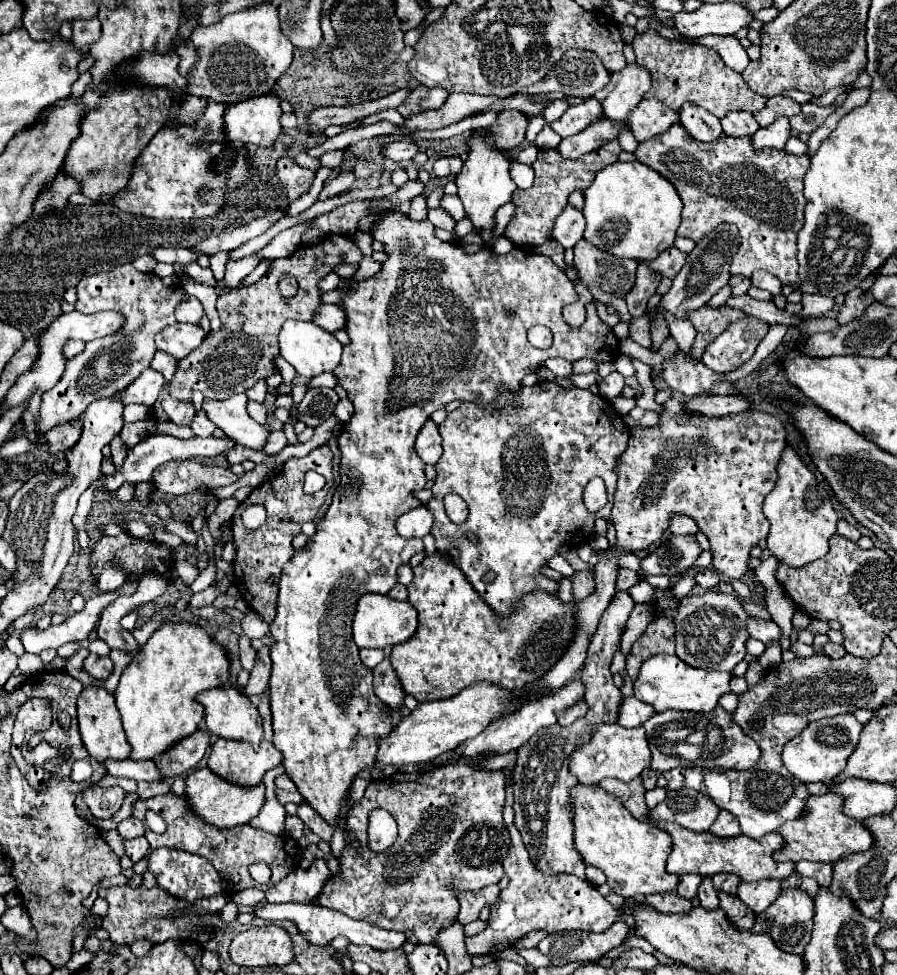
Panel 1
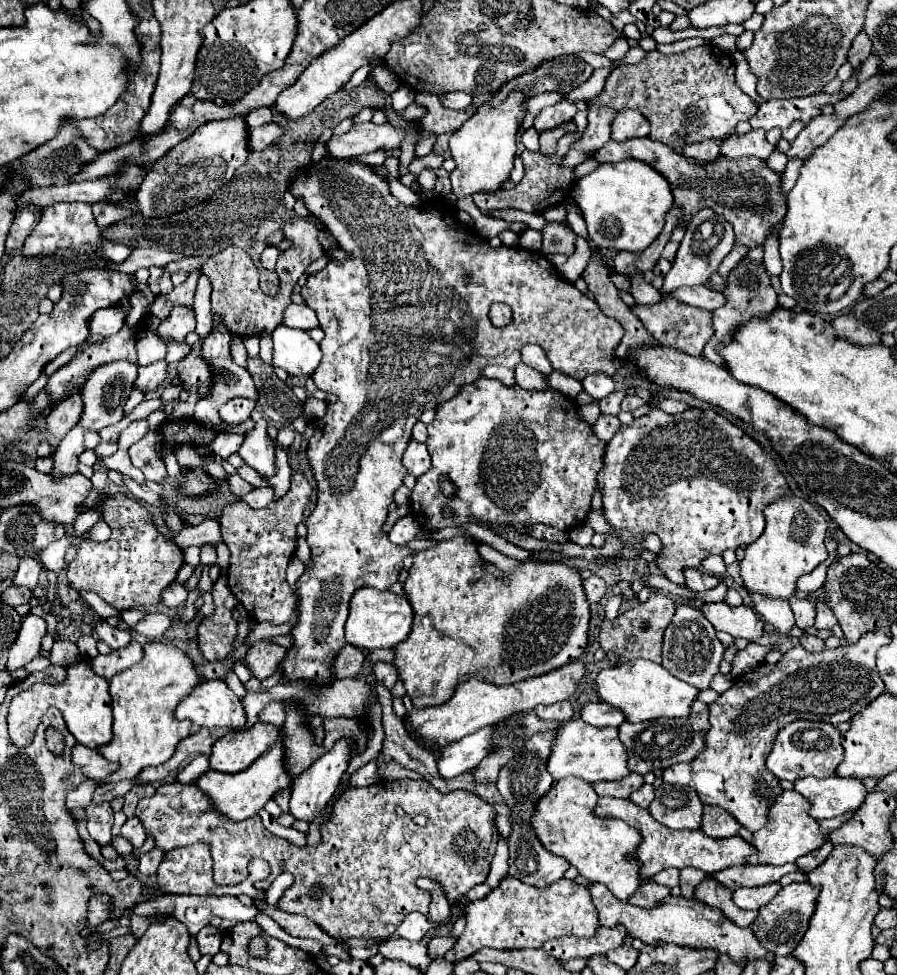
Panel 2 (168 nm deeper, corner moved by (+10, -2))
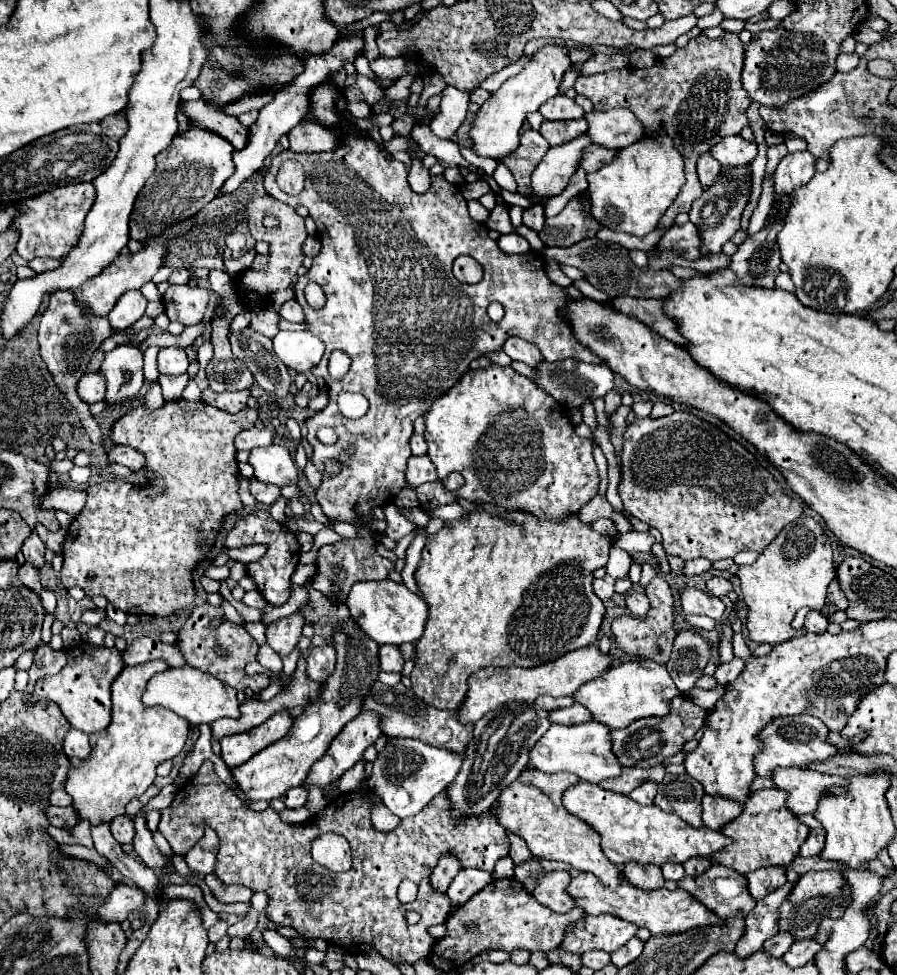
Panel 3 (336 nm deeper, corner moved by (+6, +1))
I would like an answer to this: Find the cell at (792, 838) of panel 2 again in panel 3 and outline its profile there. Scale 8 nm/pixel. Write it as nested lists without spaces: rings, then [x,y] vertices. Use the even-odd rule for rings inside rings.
[[[780,788],[754,792],[750,802],[744,804],[742,814],[734,822],[728,822],[728,826],[722,828],[722,834],[730,836],[734,842],[732,846],[726,846],[726,850],[718,852],[714,860],[740,874],[748,874],[752,870],[766,866],[788,864],[800,852],[800,846],[808,838],[810,828],[802,824],[790,810],[786,810],[788,808],[786,798],[788,794]]]

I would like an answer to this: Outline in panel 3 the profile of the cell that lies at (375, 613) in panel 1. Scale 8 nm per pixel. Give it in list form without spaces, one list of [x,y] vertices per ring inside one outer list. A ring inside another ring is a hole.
[[[392,580],[356,582],[348,594],[346,606],[350,610],[350,618],[354,618],[354,624],[378,646],[400,646],[406,642],[416,642],[422,636],[428,618],[426,602],[418,594],[410,592],[404,584]]]

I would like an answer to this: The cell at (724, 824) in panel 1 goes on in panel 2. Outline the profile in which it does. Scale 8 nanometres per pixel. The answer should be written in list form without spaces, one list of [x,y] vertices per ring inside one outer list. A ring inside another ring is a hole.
[[[704,805],[702,813],[702,831],[714,839],[724,839],[724,837],[734,837],[740,829],[740,823],[726,813],[722,807],[714,805]]]

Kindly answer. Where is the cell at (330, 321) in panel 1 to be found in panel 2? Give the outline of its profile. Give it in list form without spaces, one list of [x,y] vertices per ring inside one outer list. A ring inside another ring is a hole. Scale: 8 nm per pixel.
[[[292,303],[290,307],[286,307],[286,313],[284,313],[284,321],[286,327],[294,327],[294,329],[312,329],[312,327],[318,327],[318,319],[316,319],[316,313],[306,307],[306,305],[296,305]]]

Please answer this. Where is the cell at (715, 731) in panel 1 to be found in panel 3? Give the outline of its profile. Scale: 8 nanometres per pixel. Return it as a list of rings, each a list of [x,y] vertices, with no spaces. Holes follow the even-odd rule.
[[[676,696],[672,702],[672,712],[664,718],[642,718],[638,722],[632,722],[628,728],[612,730],[612,742],[614,742],[614,754],[618,754],[618,760],[622,760],[622,766],[640,766],[640,768],[652,768],[660,764],[660,760],[678,754],[688,740],[694,738],[694,734],[702,728],[706,718],[706,710],[696,706],[686,696]]]

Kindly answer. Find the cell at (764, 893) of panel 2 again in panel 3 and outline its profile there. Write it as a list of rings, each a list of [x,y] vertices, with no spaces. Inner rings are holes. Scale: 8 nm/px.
[[[770,866],[770,868],[762,868],[746,874],[746,880],[748,880],[748,892],[758,902],[764,896],[768,896],[772,890],[778,890],[780,886],[784,886],[786,874],[784,874],[784,868]]]

